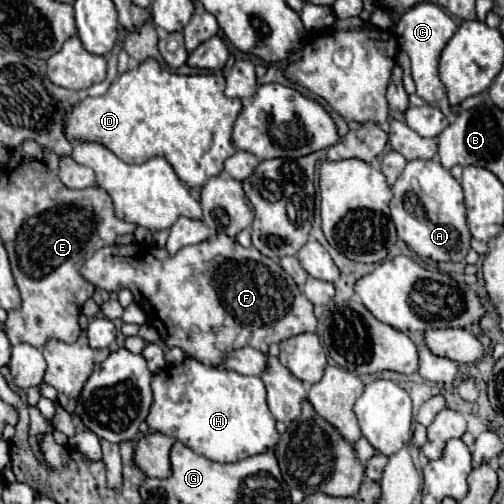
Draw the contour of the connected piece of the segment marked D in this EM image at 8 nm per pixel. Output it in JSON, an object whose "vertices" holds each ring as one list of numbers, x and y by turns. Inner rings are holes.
{"vertices":[[147,58,145,62,139,64,139,68,121,74,103,96,85,98,77,106,73,106,65,114,65,134,69,140,99,142,127,164,141,164,153,156,163,156,169,160,175,174,189,188,201,188,211,176,221,174,225,158,235,154,235,146,231,142,233,122,241,114,243,108,241,100,251,98,255,90,257,90,257,76,255,76,255,64,251,60,235,62,231,74,227,76,227,88,225,88,223,74,179,76,161,68,155,58]]}

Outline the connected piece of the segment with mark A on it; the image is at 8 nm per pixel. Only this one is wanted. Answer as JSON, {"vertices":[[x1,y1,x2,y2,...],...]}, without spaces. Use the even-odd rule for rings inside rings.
{"vertices":[[411,160,407,162,405,170,391,186,393,198,389,202,393,222,397,226,397,236,421,258,431,258,435,262,463,262,469,252,469,228,465,218,465,200,461,184,441,166,439,160]]}

